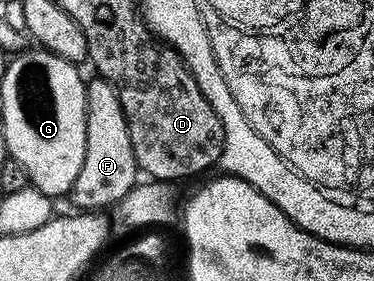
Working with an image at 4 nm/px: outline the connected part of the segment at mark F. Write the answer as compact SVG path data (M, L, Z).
M97 75L86 81L86 151L84 153L84 167L76 177L72 190L72 198L79 210L102 211L105 205L113 206L128 195L140 177L140 170L136 163L136 155L132 151L132 135L128 135L128 119L120 101L118 89Z

